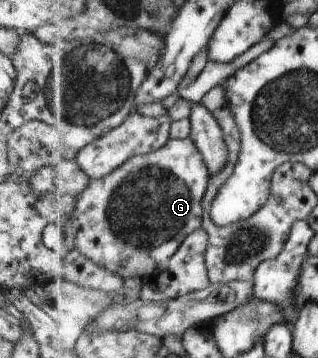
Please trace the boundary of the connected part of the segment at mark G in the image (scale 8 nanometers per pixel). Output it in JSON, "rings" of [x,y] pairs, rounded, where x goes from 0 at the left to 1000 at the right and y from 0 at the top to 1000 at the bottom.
{"rings":[[[601,380],[582,388],[535,385],[494,422],[437,427],[403,444],[327,500],[286,500],[252,547],[211,564],[252,704],[387,779],[447,771],[462,782],[557,709],[594,654],[638,637],[638,570],[660,500],[638,430]]]}

